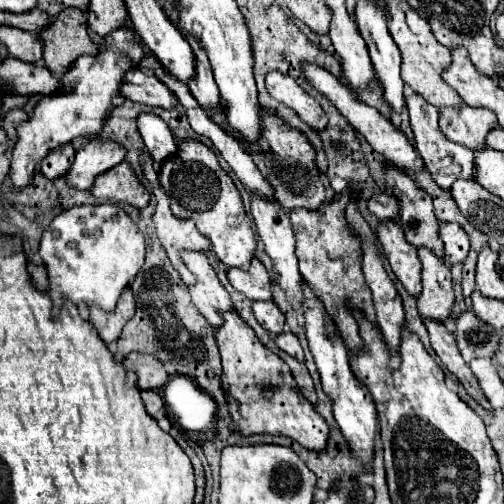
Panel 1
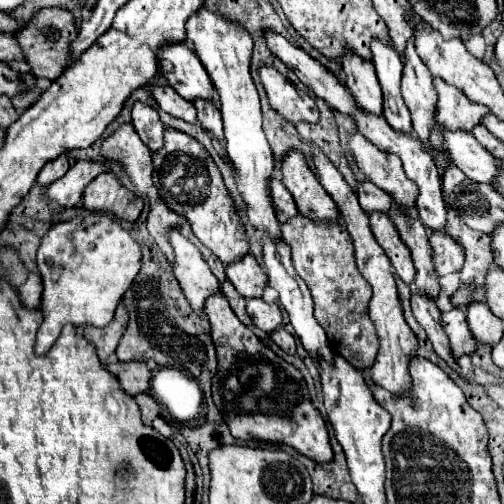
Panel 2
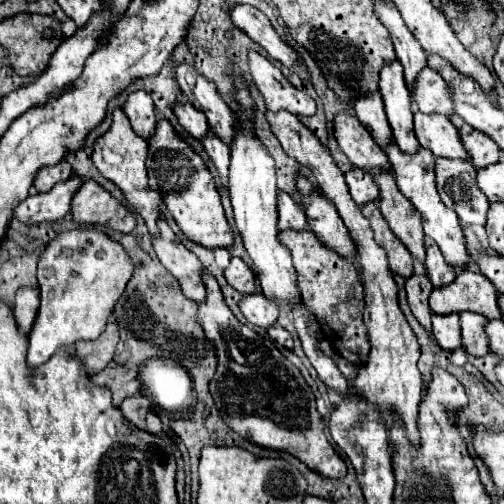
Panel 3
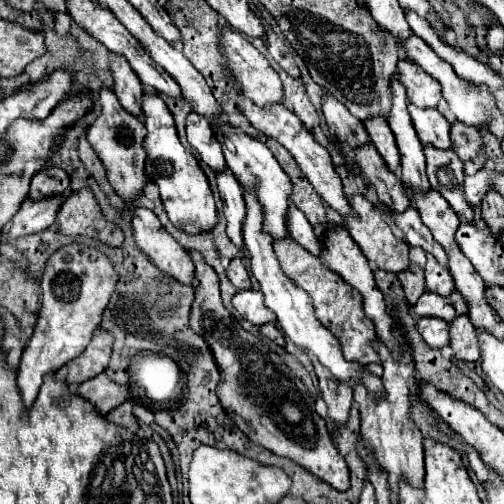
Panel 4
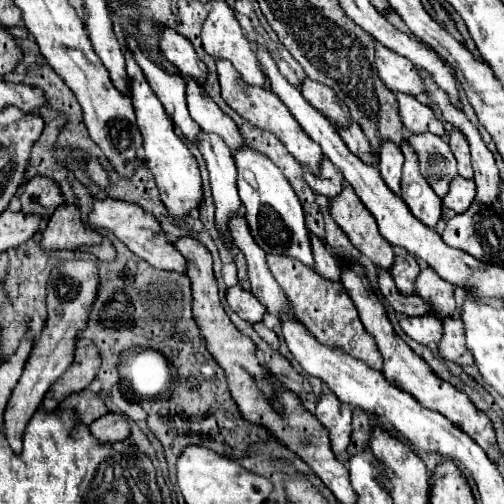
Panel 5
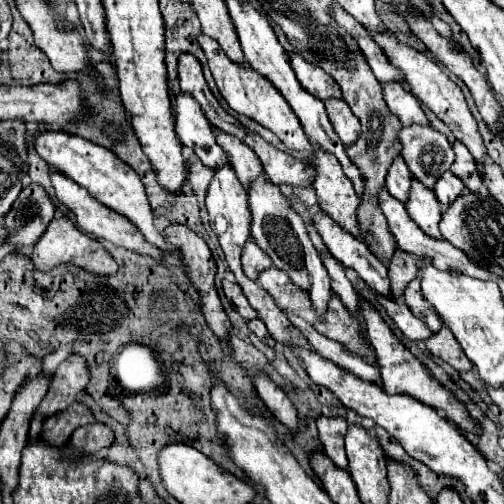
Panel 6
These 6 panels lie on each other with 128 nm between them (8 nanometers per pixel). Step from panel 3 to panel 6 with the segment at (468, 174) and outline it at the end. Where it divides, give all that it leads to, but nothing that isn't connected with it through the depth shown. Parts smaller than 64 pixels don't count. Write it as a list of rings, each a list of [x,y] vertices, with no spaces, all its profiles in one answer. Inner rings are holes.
[[[408,126],[400,132],[402,156],[410,172],[428,188],[434,188],[442,172],[450,170],[454,150],[444,134],[432,126]]]

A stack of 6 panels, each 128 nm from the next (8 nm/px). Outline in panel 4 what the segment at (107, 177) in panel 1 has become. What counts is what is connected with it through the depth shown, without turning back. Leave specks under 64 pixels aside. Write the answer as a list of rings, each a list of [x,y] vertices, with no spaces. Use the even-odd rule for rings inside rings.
[[[90,188],[72,192],[58,212],[58,224],[62,234],[98,238],[108,246],[120,246],[124,232],[118,224],[106,222],[98,200]]]

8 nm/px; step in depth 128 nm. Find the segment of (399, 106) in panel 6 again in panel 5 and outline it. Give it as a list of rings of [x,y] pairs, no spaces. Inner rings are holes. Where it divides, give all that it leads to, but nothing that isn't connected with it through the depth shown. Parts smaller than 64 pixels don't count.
[[[398,92],[398,104],[400,104],[400,120],[406,126],[410,134],[416,132],[432,132],[436,136],[444,136],[444,124],[436,118],[430,106],[418,102],[414,96]]]

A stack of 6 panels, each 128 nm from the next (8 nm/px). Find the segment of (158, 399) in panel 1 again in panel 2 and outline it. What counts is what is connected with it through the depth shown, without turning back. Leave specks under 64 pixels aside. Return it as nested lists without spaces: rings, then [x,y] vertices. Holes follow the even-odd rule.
[[[136,394],[134,396],[136,398],[136,402],[138,402],[138,406],[140,406],[140,412],[142,412],[142,420],[144,420],[144,424],[146,426],[152,426],[152,420],[158,416],[158,412],[160,412],[160,406],[158,406],[158,402],[150,396],[150,394]]]

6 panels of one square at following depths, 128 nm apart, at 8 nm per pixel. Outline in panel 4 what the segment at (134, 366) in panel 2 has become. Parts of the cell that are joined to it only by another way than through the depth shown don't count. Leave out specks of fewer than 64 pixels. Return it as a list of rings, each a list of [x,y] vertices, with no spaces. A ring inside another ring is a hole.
[[[102,372],[96,378],[82,382],[76,392],[90,400],[98,408],[98,412],[108,414],[128,398],[128,388],[128,384],[116,384],[114,380],[110,380],[108,374]]]

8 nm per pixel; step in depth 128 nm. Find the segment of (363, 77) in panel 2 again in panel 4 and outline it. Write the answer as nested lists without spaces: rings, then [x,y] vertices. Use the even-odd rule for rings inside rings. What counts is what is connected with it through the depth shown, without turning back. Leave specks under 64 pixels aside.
[[[376,116],[372,120],[366,120],[364,128],[370,134],[370,140],[376,146],[376,150],[380,152],[380,156],[386,160],[388,168],[396,176],[400,176],[400,152],[398,152],[398,146],[396,146],[396,140],[394,140],[394,134],[392,134],[388,122],[380,120],[380,116]]]

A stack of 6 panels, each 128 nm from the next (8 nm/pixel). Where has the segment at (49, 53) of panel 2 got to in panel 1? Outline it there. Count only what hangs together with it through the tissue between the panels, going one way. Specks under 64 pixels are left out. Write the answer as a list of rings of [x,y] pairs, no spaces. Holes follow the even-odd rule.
[[[68,8],[60,12],[52,24],[40,32],[44,40],[44,62],[54,76],[64,76],[72,64],[84,54],[100,52],[98,44],[88,34],[86,12]]]

